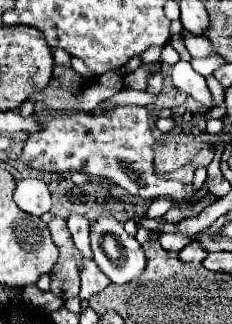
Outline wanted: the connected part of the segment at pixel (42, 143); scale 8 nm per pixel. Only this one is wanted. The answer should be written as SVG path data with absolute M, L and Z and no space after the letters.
M119 107L101 117L95 117L85 111L67 109L69 115L53 121L43 121L43 111L35 111L37 121L41 121L43 131L31 133L25 141L21 159L39 171L49 173L73 173L81 171L91 177L101 177L115 181L127 193L143 199L169 199L177 209L189 209L201 199L211 197L205 193L199 197L199 191L193 185L183 185L181 181L159 179L153 173L153 135L149 129L149 111L145 107Z

